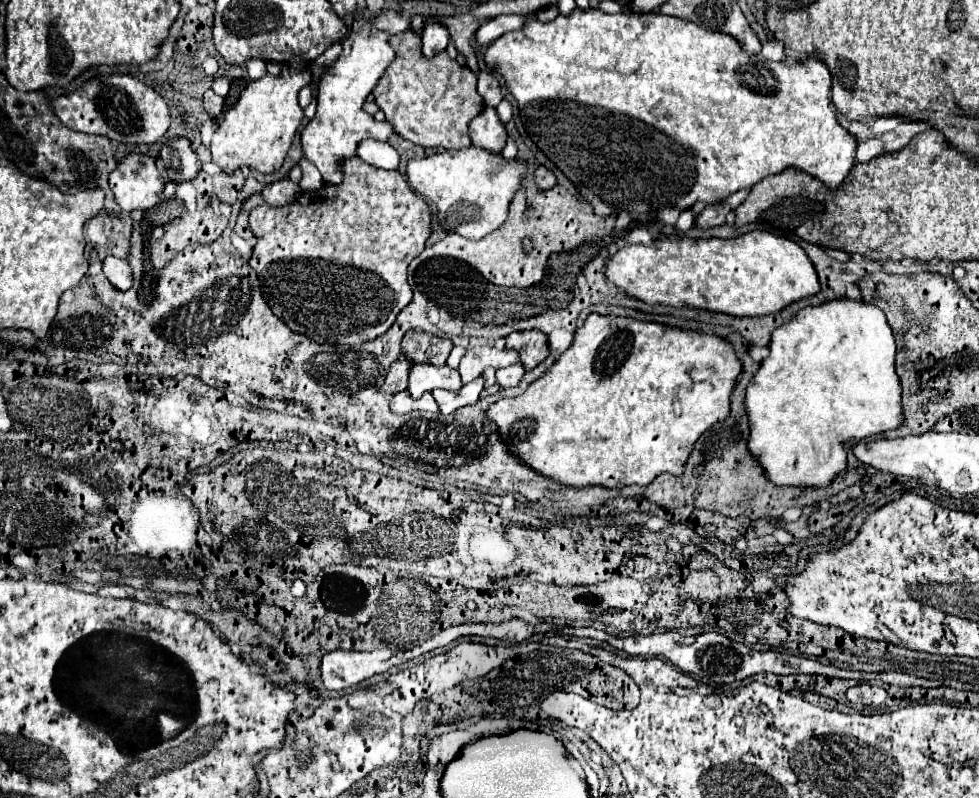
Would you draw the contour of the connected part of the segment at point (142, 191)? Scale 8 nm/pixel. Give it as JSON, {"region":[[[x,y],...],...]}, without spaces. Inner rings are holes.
{"region":[[[130,154],[110,174],[110,190],[124,212],[148,210],[160,202],[164,180],[152,158]]]}

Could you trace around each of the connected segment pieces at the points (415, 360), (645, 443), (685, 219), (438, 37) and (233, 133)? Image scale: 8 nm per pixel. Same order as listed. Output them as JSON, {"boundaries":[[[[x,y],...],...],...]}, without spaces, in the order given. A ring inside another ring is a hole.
{"boundaries":[[[[406,332],[402,338],[402,354],[412,364],[434,364],[444,366],[452,350],[448,338],[440,338],[428,332]]],[[[590,314],[574,332],[572,346],[546,374],[532,382],[524,394],[492,404],[486,416],[496,424],[512,456],[562,486],[648,486],[658,474],[682,474],[698,436],[728,416],[730,392],[740,372],[742,364],[734,356],[734,348],[722,338],[632,318],[608,322],[606,316]]],[[[686,210],[680,214],[680,218],[676,220],[676,230],[678,232],[686,232],[694,226],[694,212],[692,210]]],[[[436,22],[426,24],[424,32],[422,32],[422,54],[426,58],[436,56],[438,52],[446,50],[448,40],[450,40],[450,36],[446,34],[446,30],[442,26],[438,26]]],[[[294,58],[278,76],[266,74],[244,88],[240,100],[222,116],[210,142],[212,160],[222,168],[222,172],[234,174],[242,166],[262,174],[274,174],[280,170],[292,138],[304,118],[304,112],[296,100],[304,84],[310,84],[310,72],[302,60]]]]}

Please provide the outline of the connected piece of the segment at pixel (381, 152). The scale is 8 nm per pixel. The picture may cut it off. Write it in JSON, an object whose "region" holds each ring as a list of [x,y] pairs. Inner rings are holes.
{"region":[[[372,138],[358,142],[356,156],[362,158],[366,164],[384,168],[384,170],[396,170],[398,162],[400,162],[398,152],[388,142],[380,142],[380,140],[372,140]]]}

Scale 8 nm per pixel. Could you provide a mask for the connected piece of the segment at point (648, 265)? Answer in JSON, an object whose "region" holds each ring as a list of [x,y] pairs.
{"region":[[[748,232],[732,240],[664,236],[654,246],[622,246],[606,264],[606,278],[646,304],[696,308],[728,316],[768,316],[820,292],[816,270],[792,240],[770,232]]]}

